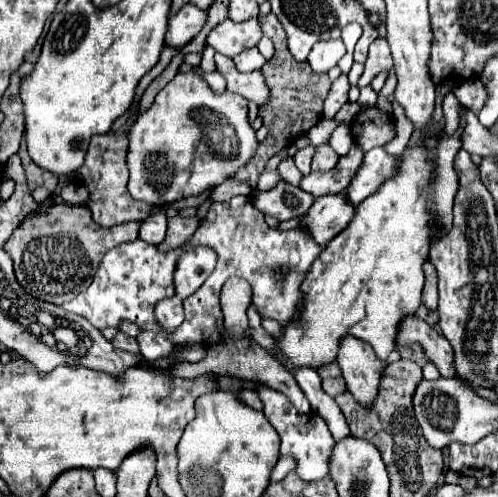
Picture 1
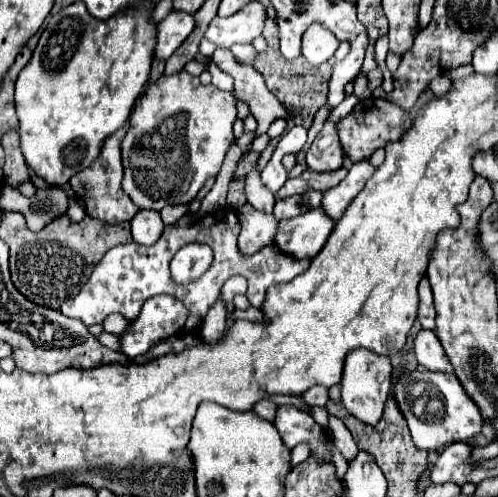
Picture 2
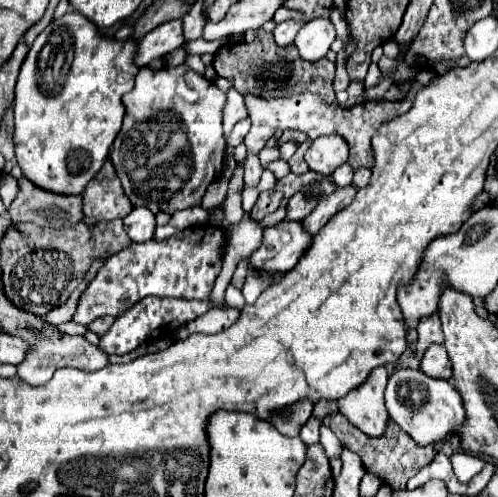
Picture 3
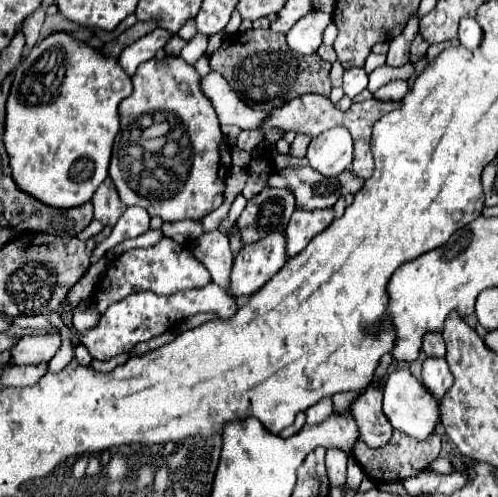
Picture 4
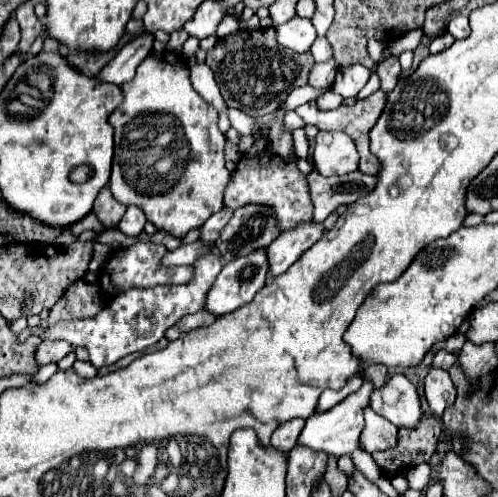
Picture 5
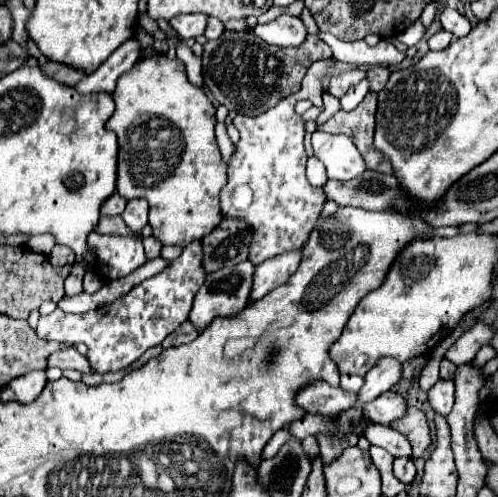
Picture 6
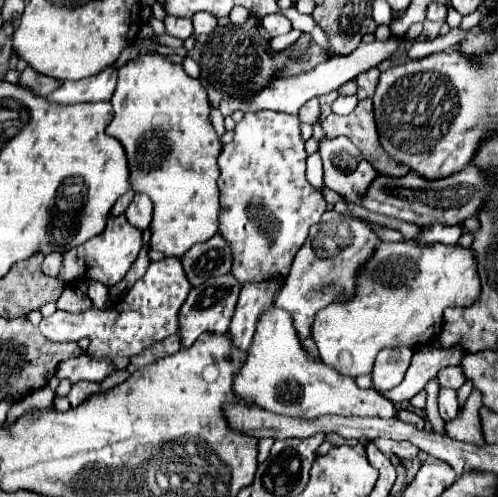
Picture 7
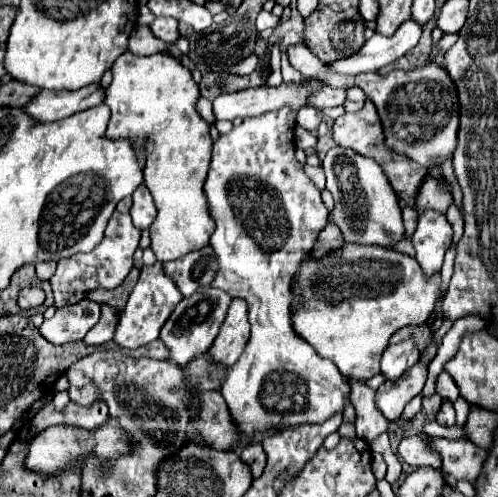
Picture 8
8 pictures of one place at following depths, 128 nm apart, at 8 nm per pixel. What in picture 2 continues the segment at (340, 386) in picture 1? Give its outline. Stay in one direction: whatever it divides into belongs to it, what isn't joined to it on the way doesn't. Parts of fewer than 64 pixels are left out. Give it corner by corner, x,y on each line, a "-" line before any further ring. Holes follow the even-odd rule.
320,386
304,392
302,396
304,396
304,400
306,400
310,406
326,406
326,402
328,402
328,390
326,390
326,388
320,388

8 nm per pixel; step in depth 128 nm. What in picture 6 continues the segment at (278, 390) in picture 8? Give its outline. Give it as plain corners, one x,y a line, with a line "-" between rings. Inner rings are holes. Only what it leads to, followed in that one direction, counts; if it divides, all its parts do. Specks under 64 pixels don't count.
334,58
318,60
302,80
298,92
282,98
274,108
260,116
236,116
234,126
240,132
236,152
228,162
228,184
220,192
220,210
224,216
242,218
254,228
254,240
248,260
260,264
280,252
300,248
324,206
322,188
312,186
306,180
306,152
304,152
304,124
294,112
298,100
308,99
314,106
323,105
322,82
328,70
334,66
-
316,382
316,384
308,384
296,398
296,404
300,404
304,410
308,410
310,414
322,414
322,416
330,416
336,414
336,410
344,410
346,406
354,406
356,394
348,394
344,392
340,386
334,388
326,382
-
388,390
364,406
364,416
376,424
388,426
394,420
406,416
406,410
408,410
406,398
396,390

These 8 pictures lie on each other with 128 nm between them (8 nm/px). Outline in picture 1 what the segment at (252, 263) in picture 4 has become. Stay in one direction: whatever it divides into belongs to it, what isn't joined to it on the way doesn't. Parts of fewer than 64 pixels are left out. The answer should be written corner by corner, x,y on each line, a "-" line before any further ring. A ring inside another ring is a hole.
342,192
336,196
320,196
308,210
302,226
308,228
320,246
326,246
334,236
340,234
340,230
350,224
354,214
356,206
352,206

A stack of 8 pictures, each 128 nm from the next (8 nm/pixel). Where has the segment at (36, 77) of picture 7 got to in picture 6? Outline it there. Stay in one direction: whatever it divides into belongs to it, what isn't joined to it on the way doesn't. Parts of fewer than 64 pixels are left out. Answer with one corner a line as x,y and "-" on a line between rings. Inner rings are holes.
38,56
38,62
40,62
40,68
48,74
48,76
54,76
58,82
62,84
70,84
70,86
76,86
84,76
86,72
84,70
78,70
78,68
72,68
72,66
66,66
66,64
56,64
54,60
48,60
46,56

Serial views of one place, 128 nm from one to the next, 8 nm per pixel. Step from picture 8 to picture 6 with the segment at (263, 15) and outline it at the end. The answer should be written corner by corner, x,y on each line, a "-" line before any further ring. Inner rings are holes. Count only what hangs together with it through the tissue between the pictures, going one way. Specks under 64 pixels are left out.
278,16
268,24
258,24
252,32
264,42
276,46
300,46
308,36
304,22
294,16

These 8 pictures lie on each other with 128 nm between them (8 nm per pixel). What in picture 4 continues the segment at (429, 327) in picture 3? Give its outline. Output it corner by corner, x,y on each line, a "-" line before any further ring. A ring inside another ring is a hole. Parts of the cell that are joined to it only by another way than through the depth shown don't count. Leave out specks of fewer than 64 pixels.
430,332
428,336
424,336
422,350
426,352
426,356
444,356
446,354
446,346
444,346
442,332

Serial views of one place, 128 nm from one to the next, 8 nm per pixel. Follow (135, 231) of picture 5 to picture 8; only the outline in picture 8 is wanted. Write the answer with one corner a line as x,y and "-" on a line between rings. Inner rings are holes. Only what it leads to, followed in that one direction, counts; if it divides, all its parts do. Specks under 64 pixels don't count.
140,184
136,188
136,192
132,194
132,198
134,198
134,204
130,208
130,216
132,216
134,226
140,230
150,228
150,224
156,218
156,206
154,206
152,194
148,192
148,188
144,184

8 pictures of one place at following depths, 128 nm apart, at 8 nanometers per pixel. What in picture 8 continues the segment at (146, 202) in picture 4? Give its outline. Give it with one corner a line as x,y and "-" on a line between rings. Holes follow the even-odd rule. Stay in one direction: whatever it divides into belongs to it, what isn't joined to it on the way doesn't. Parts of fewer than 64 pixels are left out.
124,52
112,66
112,84
106,88
104,104
112,110
112,118
106,130
110,140
126,138
132,142
136,150
146,152
146,166
144,166
144,184
154,196
158,216
150,226
152,250
160,262
176,260
192,250
200,250
208,244
214,232
214,220
208,212
208,198
204,196
204,180
208,174
210,164
210,124
198,114
196,102
200,98
200,88
192,80
190,70
186,70
178,58
168,54
150,54
150,56
136,56
132,52
-
144,142
152,142
152,150
146,150

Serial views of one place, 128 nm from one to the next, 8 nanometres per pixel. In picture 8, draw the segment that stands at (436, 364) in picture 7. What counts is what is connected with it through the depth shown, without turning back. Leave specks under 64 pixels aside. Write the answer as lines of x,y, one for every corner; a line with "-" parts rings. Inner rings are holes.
416,362
396,382
384,382
376,390
376,406
390,422
398,420
404,406
422,392
426,376
428,376
428,366
424,362

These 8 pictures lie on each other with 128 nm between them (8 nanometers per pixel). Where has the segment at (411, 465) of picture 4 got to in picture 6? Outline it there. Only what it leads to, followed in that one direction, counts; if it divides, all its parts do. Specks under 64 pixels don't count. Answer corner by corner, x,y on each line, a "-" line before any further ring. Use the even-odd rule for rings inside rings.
414,406
408,408
408,414
392,424
392,428
398,428
408,442
412,444
412,458
420,458
428,446
430,446
430,426
426,420
426,414

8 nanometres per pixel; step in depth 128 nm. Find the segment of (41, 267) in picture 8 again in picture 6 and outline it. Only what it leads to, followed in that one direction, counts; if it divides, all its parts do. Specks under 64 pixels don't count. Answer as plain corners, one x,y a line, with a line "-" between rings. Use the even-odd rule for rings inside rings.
54,246
54,250
50,252
50,262
54,266
74,264
74,252
68,246

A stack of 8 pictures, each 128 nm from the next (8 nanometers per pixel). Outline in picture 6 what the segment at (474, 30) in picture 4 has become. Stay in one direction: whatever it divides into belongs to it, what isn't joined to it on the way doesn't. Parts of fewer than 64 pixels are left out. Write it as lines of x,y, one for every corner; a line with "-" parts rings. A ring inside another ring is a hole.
442,8
440,10
440,22
444,26
446,32
452,32
456,38
464,38
470,34
472,26
468,22
466,16
462,16
460,12
452,10
452,8

